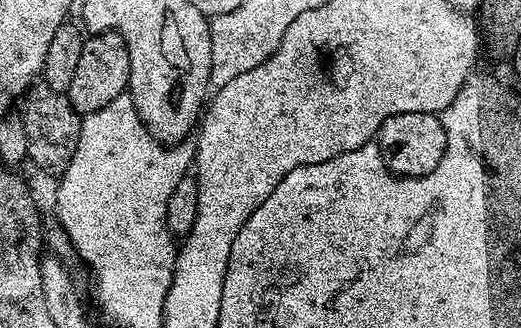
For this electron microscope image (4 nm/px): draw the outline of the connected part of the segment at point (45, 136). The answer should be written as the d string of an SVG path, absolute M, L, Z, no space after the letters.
M43 81L35 82L25 93L20 107L26 129L27 160L42 172L59 177L69 166L74 149L81 137L81 114L76 113L67 94L54 91Z

